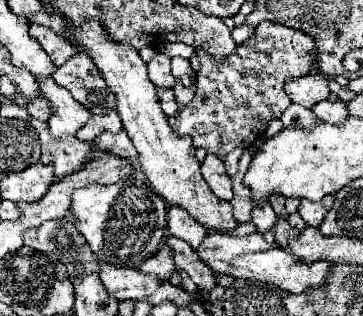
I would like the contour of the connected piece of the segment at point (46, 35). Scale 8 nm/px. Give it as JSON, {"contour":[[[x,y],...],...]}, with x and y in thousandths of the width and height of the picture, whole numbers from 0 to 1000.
{"contour":[[[85,73],[80,79],[80,111],[118,142],[118,155],[129,161],[129,174],[140,180],[140,193],[157,212],[174,206],[190,180],[201,180],[212,168],[212,155],[190,130],[174,130],[174,117],[163,117],[146,92],[135,92],[124,79]]]}

